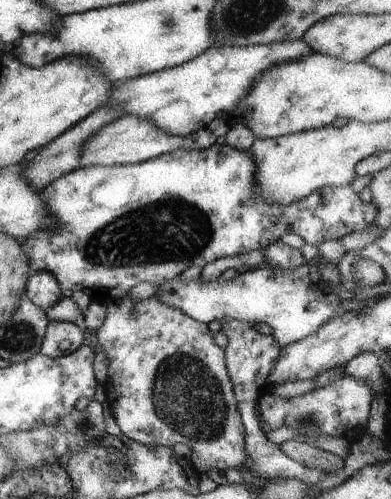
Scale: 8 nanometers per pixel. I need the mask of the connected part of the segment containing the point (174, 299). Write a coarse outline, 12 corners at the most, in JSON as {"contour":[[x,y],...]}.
{"contour":[[320,260],[160,284],[153,297],[203,324],[264,323],[281,346],[345,312]]}

